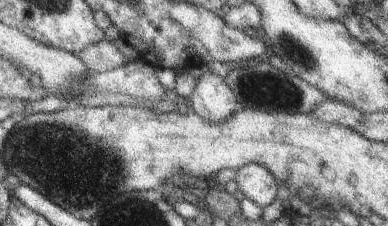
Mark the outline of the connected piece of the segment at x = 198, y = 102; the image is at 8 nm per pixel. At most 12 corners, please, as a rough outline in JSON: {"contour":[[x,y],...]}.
{"contour":[[197,76],[187,99],[207,122],[223,122],[242,106],[224,78]]}

